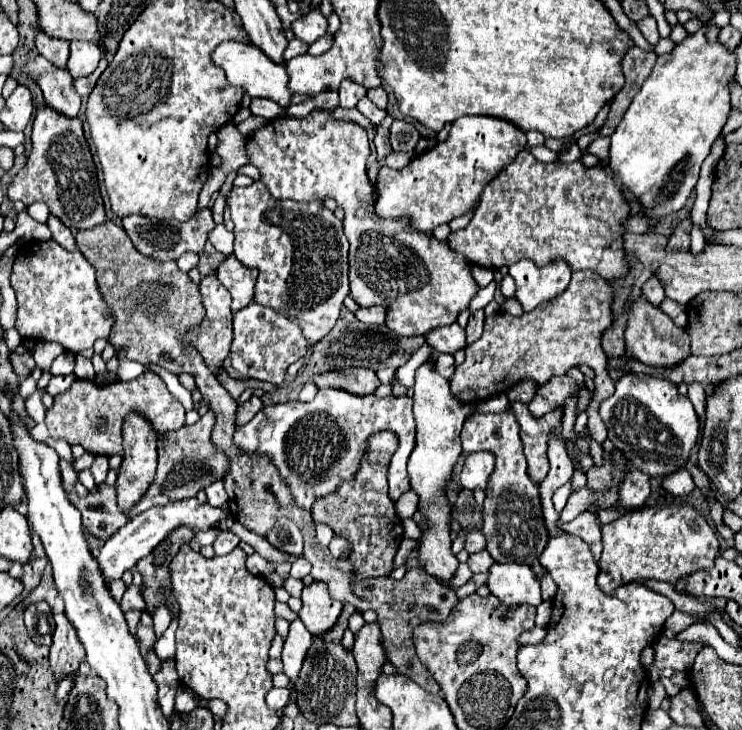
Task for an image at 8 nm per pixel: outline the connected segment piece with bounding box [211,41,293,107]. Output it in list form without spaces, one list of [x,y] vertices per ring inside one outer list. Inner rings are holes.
[[[223,41],[211,55],[211,61],[215,65],[219,65],[225,75],[227,81],[235,87],[241,87],[249,97],[265,97],[265,99],[273,99],[275,103],[279,103],[281,107],[289,107],[291,105],[291,89],[287,85],[289,77],[285,71],[285,65],[277,65],[273,63],[261,49],[255,49],[255,45],[251,43],[241,43],[241,41]]]

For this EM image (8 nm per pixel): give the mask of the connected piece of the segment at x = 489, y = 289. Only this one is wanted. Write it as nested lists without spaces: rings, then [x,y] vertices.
[[[493,281],[493,283],[489,283],[487,287],[483,287],[483,291],[479,291],[479,295],[471,301],[471,311],[475,311],[475,309],[481,309],[481,307],[485,307],[491,299],[493,299],[493,293],[495,293],[495,289],[497,289],[497,283]]]

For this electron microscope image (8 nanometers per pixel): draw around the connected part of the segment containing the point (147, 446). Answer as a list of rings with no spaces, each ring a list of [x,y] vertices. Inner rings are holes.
[[[131,413],[125,417],[123,423],[123,463],[121,463],[121,473],[117,475],[117,505],[127,513],[127,509],[131,509],[133,505],[137,505],[137,501],[141,501],[143,493],[149,489],[153,477],[155,477],[155,469],[157,469],[157,435],[151,429],[151,425],[147,423],[147,419],[143,419],[137,413]]]

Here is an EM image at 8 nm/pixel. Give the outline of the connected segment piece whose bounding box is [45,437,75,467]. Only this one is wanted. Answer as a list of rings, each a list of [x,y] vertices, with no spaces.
[[[45,439],[45,443],[47,445],[51,445],[57,453],[59,453],[59,457],[63,457],[71,467],[73,467],[73,463],[75,463],[75,457],[71,455],[71,445],[65,441],[65,439]]]

